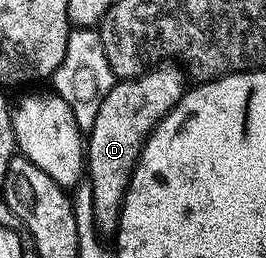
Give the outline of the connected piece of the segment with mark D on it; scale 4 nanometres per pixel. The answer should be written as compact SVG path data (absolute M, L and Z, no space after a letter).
M173 66L162 68L165 69L115 83L99 103L95 124L86 137L85 172L89 180L91 176L91 216L95 219L96 230L103 236L114 237L118 233L123 200L139 164L139 155L146 147L148 137L175 108L185 91L182 73Z

